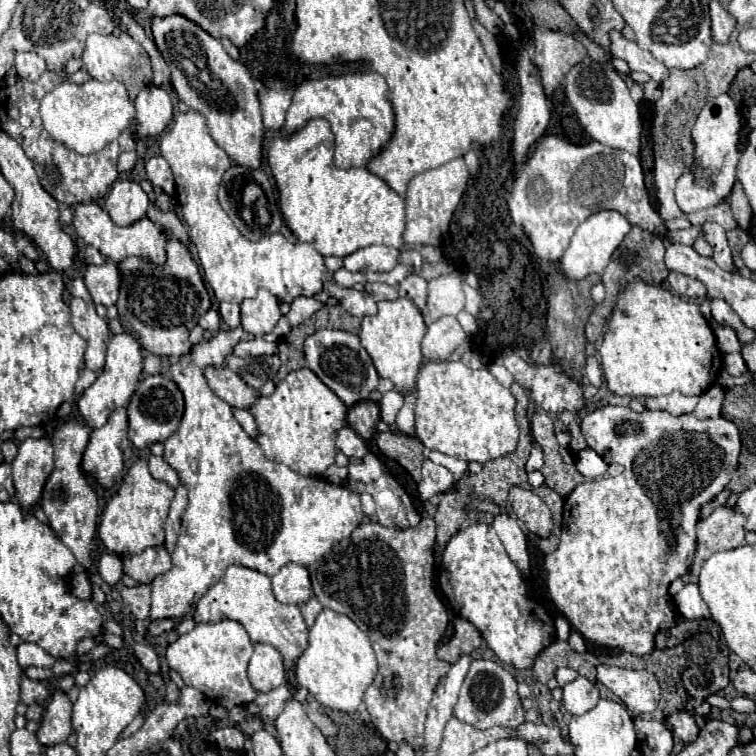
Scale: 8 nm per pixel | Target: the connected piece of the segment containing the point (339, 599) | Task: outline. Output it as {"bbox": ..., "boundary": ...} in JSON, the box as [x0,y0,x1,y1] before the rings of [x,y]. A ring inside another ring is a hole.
{"bbox":[309,519,449,750],"boundary":[[[422,519],[415,528],[399,530],[385,528],[377,522],[359,524],[353,534],[341,540],[329,554],[309,566],[313,592],[325,608],[349,616],[371,640],[377,654],[379,672],[373,686],[365,692],[365,706],[375,722],[379,734],[389,742],[407,742],[415,750],[423,746],[423,724],[433,690],[441,676],[449,670],[449,664],[437,660],[435,650],[441,642],[449,618],[447,610],[433,590],[433,552],[436,525],[433,519]]]}

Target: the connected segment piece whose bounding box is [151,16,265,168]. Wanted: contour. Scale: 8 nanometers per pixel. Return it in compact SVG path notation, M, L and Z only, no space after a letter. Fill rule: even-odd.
M183 16L169 18L153 18L151 20L153 40L165 58L171 70L171 84L179 98L195 112L207 118L207 128L217 142L219 148L227 152L227 156L245 168L261 166L261 146L263 146L263 120L257 98L257 84L251 78L249 70L233 60L221 46L221 42L201 30L197 24L189 22ZM183 58L191 60L191 64L199 70L199 74L187 74L183 70ZM193 82L201 82L199 88Z

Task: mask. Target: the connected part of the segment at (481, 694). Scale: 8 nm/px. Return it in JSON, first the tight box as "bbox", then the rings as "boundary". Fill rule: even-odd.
{"bbox":[453,660,525,730],"boundary":[[[473,660],[467,678],[463,682],[463,688],[459,692],[459,700],[453,708],[453,716],[471,724],[477,730],[487,730],[493,726],[503,726],[503,728],[521,726],[525,722],[525,716],[521,698],[517,696],[515,678],[493,660]]]}

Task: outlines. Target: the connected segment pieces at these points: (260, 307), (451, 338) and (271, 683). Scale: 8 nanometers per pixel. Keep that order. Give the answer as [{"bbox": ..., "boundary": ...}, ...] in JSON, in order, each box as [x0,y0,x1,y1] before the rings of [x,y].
[{"bbox":[241,288,279,336],"boundary":[[[261,288],[255,298],[241,302],[241,328],[253,336],[269,334],[279,318],[279,302],[269,290]]]},{"bbox":[421,316,467,362],"boundary":[[[443,316],[427,326],[427,334],[421,342],[423,356],[431,362],[447,360],[449,354],[467,338],[455,316]]]},{"bbox":[247,644,285,692],"boundary":[[[257,644],[249,662],[247,678],[255,692],[269,692],[285,682],[283,658],[277,648],[269,644]]]}]

